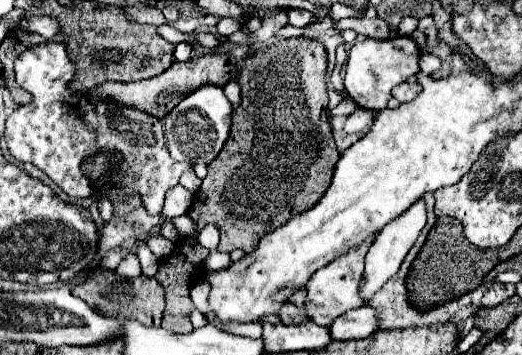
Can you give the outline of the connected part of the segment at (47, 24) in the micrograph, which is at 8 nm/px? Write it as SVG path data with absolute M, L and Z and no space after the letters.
M33 17L31 21L23 21L23 23L19 21L17 25L27 27L29 31L35 31L35 33L43 35L45 39L51 39L59 31L59 23L53 17Z

